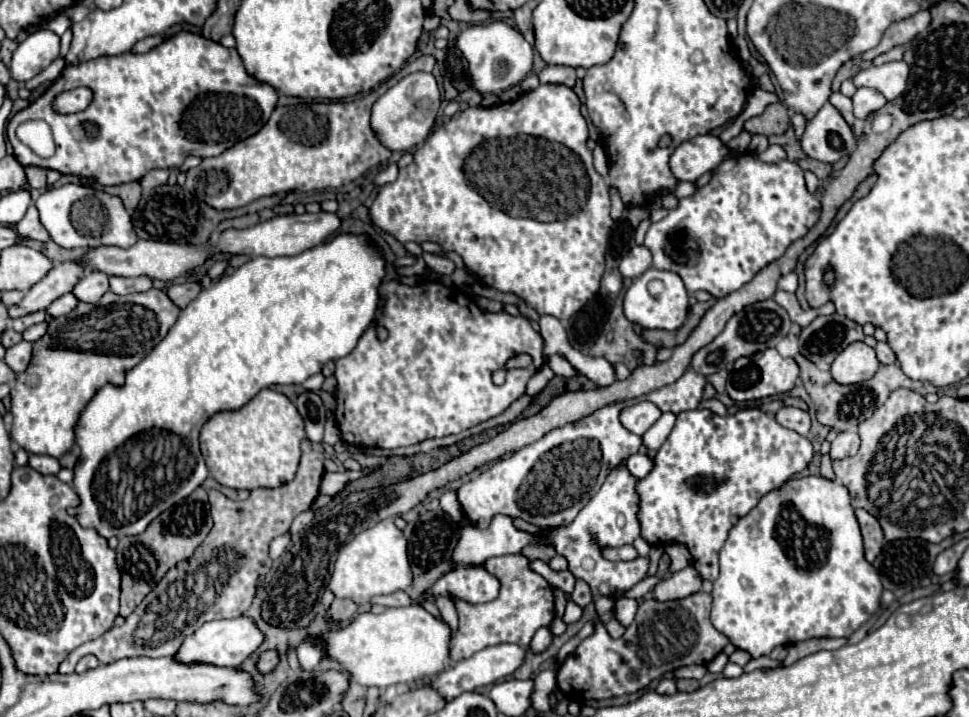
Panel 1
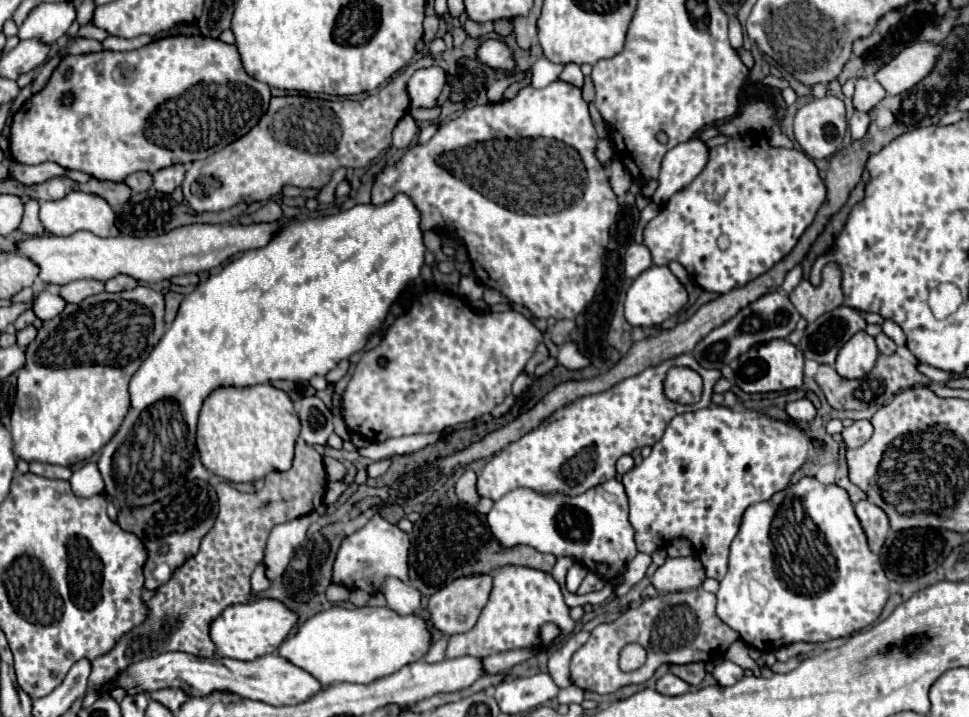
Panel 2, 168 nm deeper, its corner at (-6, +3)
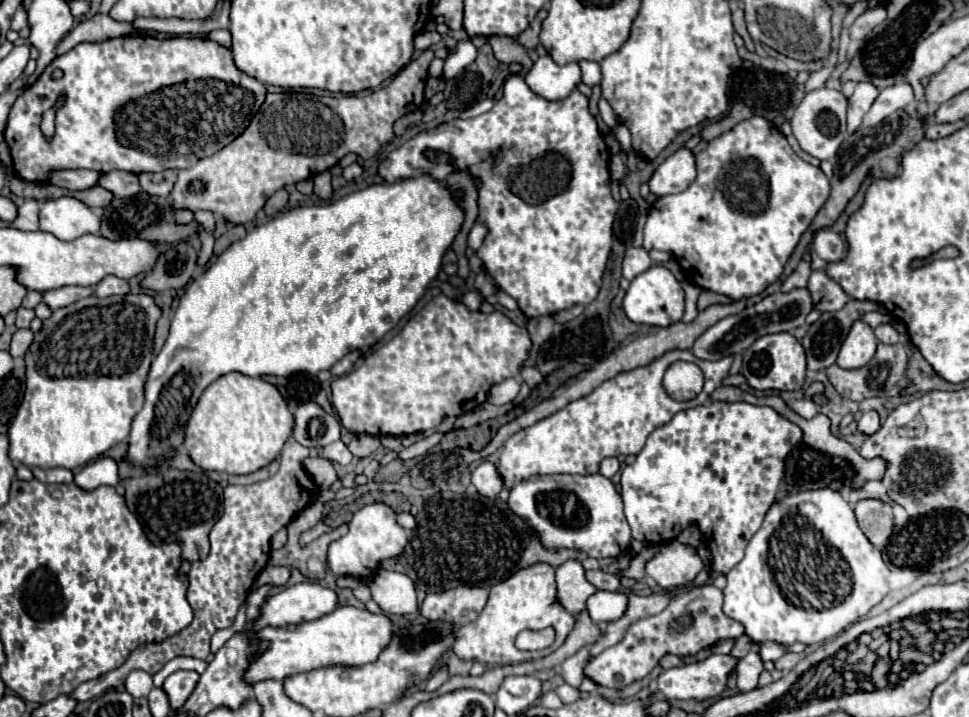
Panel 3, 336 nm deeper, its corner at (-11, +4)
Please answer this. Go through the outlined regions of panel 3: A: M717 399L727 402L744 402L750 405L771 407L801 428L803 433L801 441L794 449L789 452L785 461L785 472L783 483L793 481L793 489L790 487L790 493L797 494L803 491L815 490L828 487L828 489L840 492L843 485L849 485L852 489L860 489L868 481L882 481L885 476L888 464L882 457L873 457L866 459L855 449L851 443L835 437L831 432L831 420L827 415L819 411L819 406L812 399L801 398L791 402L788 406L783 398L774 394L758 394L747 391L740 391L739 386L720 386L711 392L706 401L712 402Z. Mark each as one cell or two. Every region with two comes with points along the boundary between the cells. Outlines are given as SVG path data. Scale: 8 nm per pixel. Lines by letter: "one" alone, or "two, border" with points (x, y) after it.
A: two, border (789, 405), (794, 412), (805, 418), (809, 418), (819, 411)

